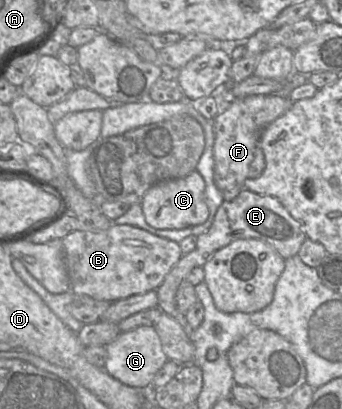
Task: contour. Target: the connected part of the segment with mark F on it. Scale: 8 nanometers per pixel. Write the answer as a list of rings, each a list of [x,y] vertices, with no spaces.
[[[259,94],[243,98],[226,97],[218,102],[218,115],[212,120],[214,129],[214,183],[224,201],[235,198],[244,188],[247,179],[261,175],[265,158],[260,138],[266,127],[284,114],[293,104],[289,97]]]

